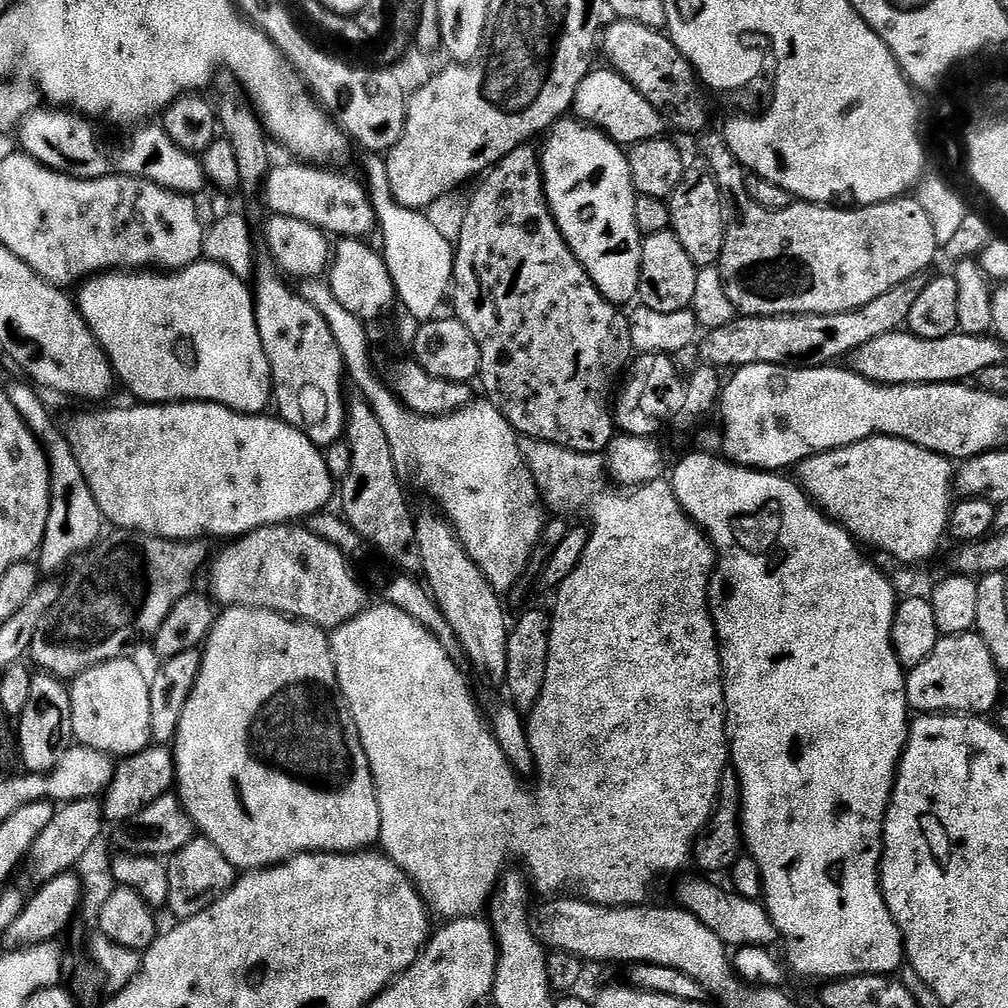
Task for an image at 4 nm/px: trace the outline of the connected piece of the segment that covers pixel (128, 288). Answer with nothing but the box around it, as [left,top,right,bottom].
[78,258,274,416]

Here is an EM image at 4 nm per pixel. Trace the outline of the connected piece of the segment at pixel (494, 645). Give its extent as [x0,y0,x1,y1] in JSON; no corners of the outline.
[416,511,510,681]

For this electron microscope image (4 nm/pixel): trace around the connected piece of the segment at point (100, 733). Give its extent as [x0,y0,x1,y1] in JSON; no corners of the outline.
[70,658,153,758]

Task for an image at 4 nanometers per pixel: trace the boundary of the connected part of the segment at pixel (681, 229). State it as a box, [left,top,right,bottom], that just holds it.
[668,167,728,269]

